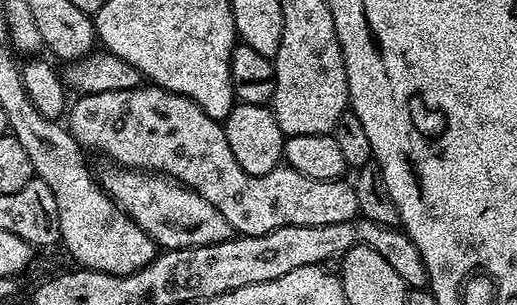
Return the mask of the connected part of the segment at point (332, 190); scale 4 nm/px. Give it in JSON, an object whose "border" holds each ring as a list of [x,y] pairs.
{"border":[[[143,83],[137,89],[88,93],[79,96],[77,100],[68,109],[68,128],[83,150],[95,149],[113,164],[160,173],[196,191],[201,197],[208,199],[208,203],[212,203],[212,207],[216,207],[216,211],[220,211],[224,219],[228,219],[235,234],[255,237],[271,233],[280,227],[344,223],[359,216],[356,191],[349,180],[308,179],[308,175],[300,175],[300,171],[289,167],[273,169],[268,175],[248,175],[248,171],[244,171],[244,167],[236,163],[232,147],[228,147],[223,122],[213,121],[195,101],[184,95]]]}

